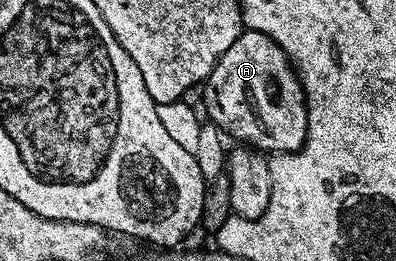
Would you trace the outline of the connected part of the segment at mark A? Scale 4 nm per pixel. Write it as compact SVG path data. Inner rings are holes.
M250 30L240 32L237 42L233 42L233 46L229 46L229 50L225 50L215 63L203 90L203 100L207 103L206 119L221 133L231 135L235 142L242 142L264 154L297 152L302 148L307 137L307 100L303 96L303 84L273 38Z

